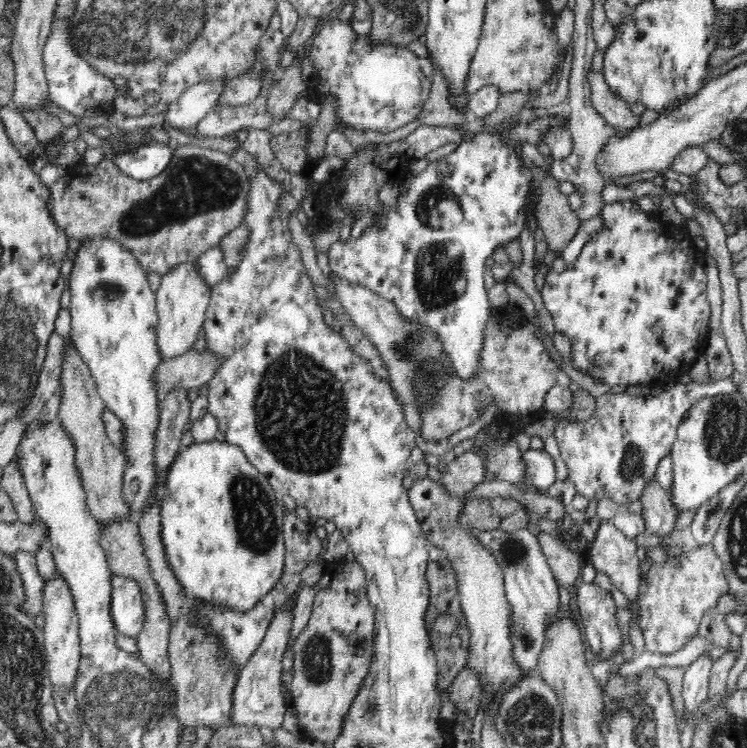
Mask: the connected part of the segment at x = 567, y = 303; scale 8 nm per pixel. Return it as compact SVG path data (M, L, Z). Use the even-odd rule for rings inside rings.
M636 201L608 203L599 212L599 216L602 218L604 228L591 236L580 256L571 264L567 264L564 272L556 274L556 272L550 271L546 274L544 288L541 290L544 307L552 315L556 330L564 333L570 339L572 345L570 364L576 371L592 378L598 378L609 387L626 386L630 391L634 391L639 386L663 386L670 380L689 373L693 362L703 353L706 346L706 338L710 329L711 305L707 298L704 257L694 246L694 240L684 228L670 227L656 220L653 215L642 213L640 205Z

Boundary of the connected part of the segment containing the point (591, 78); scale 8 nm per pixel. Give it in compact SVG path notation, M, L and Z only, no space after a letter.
M588 70L586 80L590 83L590 102L594 110L602 116L604 120L618 130L631 130L638 126L640 116L634 115L630 105L626 101L620 100L610 91L610 86L606 84L603 73Z

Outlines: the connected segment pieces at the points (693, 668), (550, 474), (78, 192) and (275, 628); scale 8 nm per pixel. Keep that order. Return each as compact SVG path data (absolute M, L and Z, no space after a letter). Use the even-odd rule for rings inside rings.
M703 653L686 667L682 686L686 717L697 715L698 704L707 698L712 665L712 658Z
M543 449L522 452L526 463L526 479L539 490L545 491L557 480L554 459Z
M174 144L172 158L168 168L164 172L160 172L158 176L150 178L150 180L137 181L130 177L124 178L124 174L118 172L118 168L114 168L114 160L102 159L102 162L94 168L94 166L84 166L84 162L72 166L72 172L67 168L64 178L59 179L55 183L48 186L50 189L50 196L46 200L46 208L50 211L50 216L54 220L54 224L58 227L59 231L66 234L70 240L80 242L84 237L109 237L112 241L122 244L124 249L130 250L134 257L138 258L138 263L142 265L142 269L146 273L159 273L160 275L167 274L172 268L177 267L178 264L196 262L200 255L210 248L219 247L220 242L224 236L227 236L234 228L238 228L242 224L242 218L246 214L246 198L250 192L250 175L246 174L244 166L236 162L231 155L227 153L198 147L197 145L190 144Z
M286 601L283 609L275 613L258 650L246 660L244 668L238 672L233 690L233 715L230 717L234 724L250 725L255 728L265 726L273 731L283 727L287 705L285 698L280 694L282 658L290 638L295 606L296 601Z

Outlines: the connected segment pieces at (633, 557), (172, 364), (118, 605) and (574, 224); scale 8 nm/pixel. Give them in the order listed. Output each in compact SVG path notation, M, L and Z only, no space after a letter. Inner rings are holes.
M614 520L600 521L600 524L596 526L594 541L587 550L587 561L591 562L597 571L604 572L609 576L611 583L620 592L623 592L624 596L631 602L633 616L637 616L636 598L638 598L638 590L642 580L641 560L638 558L634 540L630 541L622 531L618 531Z
M192 348L173 359L164 359L151 379L155 381L158 394L164 396L170 391L201 388L218 370L218 359L214 357L214 353L206 349L199 352Z
M113 575L111 615L119 634L136 638L145 621L145 608L140 585L136 580Z
M545 171L540 185L540 193L534 204L534 215L540 224L548 250L560 256L565 246L576 235L581 220L570 209L568 197L560 191L561 182Z

